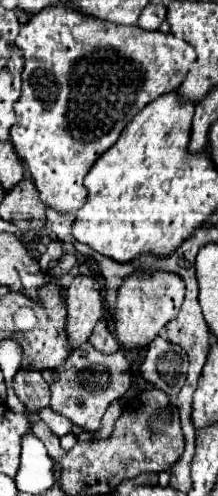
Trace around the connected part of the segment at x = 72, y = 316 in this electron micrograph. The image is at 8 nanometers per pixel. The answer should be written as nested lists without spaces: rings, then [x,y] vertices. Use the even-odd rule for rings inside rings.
[[[78,275],[74,277],[72,285],[66,289],[66,303],[68,303],[68,325],[66,331],[74,347],[88,341],[94,325],[104,315],[104,301],[100,291],[96,289],[94,277]]]

